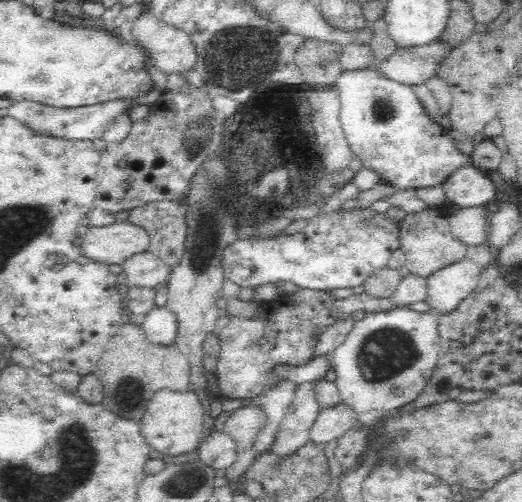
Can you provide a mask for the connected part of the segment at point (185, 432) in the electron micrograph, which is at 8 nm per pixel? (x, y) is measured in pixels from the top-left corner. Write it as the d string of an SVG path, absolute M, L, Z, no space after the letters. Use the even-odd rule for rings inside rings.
M162 389L149 403L139 425L143 437L151 448L166 456L180 456L180 454L196 452L206 427L204 427L204 408L195 391L190 389L176 392Z

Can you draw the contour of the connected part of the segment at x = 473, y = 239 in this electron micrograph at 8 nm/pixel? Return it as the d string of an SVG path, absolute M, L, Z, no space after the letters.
M483 206L456 209L447 216L447 231L467 246L487 244L487 210Z

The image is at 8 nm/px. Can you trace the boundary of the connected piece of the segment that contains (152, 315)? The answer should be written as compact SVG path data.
M154 307L145 314L140 327L150 344L166 348L175 346L179 324L176 314L168 307Z

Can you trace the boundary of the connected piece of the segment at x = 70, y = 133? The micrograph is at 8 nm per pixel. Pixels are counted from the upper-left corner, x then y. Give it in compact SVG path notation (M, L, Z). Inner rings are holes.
M22 101L12 102L7 112L8 116L18 121L25 129L32 130L37 137L58 138L64 141L94 141L100 139L111 122L124 113L124 107L120 105L120 101L63 109Z

